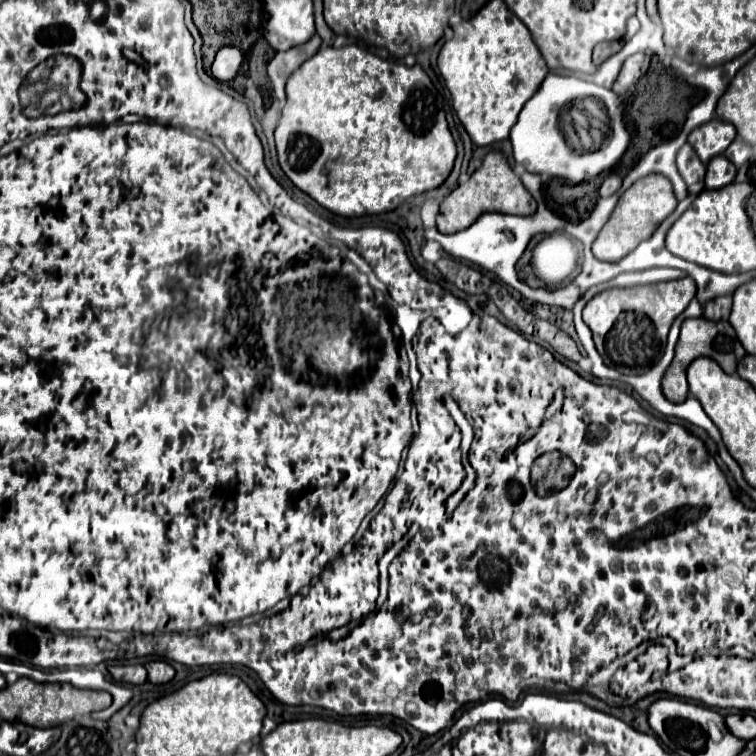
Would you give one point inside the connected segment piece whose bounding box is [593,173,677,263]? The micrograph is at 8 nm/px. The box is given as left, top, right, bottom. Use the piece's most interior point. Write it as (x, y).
(640, 210)

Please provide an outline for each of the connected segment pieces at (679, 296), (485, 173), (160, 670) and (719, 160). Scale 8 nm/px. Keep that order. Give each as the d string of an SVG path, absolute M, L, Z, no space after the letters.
M691 277L653 285L605 289L585 305L583 321L591 329L595 347L605 365L625 375L639 375L663 357L669 327L693 297L695 285Z
M491 151L483 159L481 169L477 169L469 181L459 185L449 197L445 197L445 201L441 203L441 209L439 209L437 229L441 233L457 233L461 229L467 229L485 211L499 211L499 213L509 213L509 215L533 215L535 209L537 209L535 199L523 187L519 177L511 171L503 153Z
M149 661L149 663L145 663L145 669L149 675L149 681L157 683L157 685L171 681L175 675L175 669L165 661Z
M717 155L707 163L707 175L705 175L705 187L707 189L721 189L729 185L735 179L735 165L725 157Z

